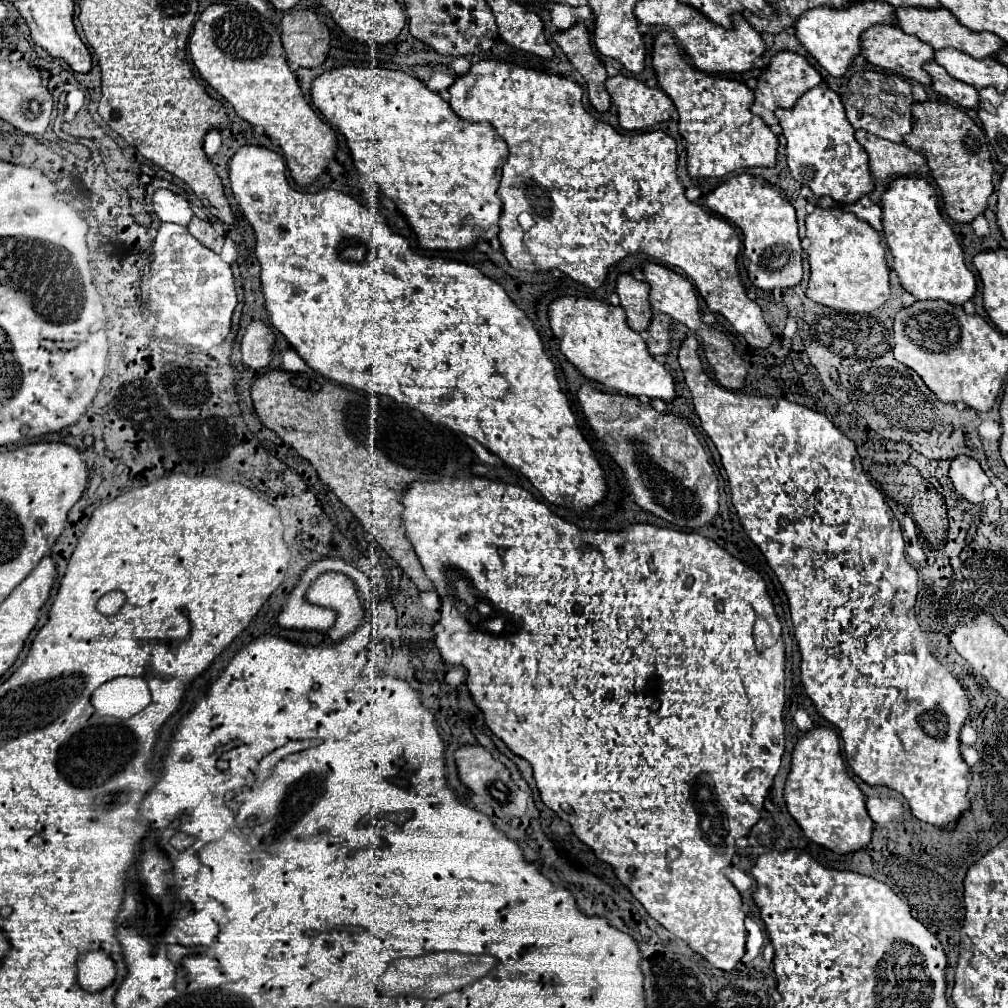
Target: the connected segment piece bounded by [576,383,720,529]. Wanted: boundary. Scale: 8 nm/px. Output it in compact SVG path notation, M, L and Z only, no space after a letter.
M584 383L578 393L578 403L582 407L582 413L588 419L588 425L592 427L596 439L604 443L604 449L610 453L610 457L616 461L616 465L622 469L628 487L634 495L634 501L648 513L662 517L664 521L680 527L680 529L698 529L712 521L712 517L718 513L718 479L714 469L710 469L708 455L700 441L696 439L690 425L672 413L658 413L654 407L640 403L636 397L618 395L618 393L604 393L588 383Z

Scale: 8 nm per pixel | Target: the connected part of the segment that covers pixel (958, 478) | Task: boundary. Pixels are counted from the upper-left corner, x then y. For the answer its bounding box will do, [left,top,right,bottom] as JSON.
[950,455,990,503]

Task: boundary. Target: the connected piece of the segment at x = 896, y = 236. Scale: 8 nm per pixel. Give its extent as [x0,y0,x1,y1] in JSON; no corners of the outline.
[882,177,976,305]

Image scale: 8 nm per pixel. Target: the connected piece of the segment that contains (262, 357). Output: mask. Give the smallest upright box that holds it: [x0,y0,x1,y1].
[240,321,274,369]

